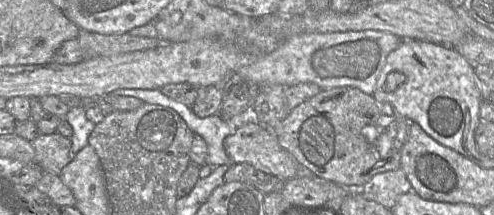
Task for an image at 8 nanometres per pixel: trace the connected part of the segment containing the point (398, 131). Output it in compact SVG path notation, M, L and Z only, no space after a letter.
M334 87L331 89L321 90L318 94L310 98L309 100L299 104L293 110L291 110L288 116L280 121L277 126L271 128L276 135L279 144L287 150L297 161L303 166L307 167L319 178L328 180L335 184L344 186L349 190L360 190L374 175L383 173L386 171L396 170L401 167L401 152L402 148L409 135L409 120L398 116L397 114L386 114L381 108L386 103L378 103L373 95L366 94L360 89L355 87Z

